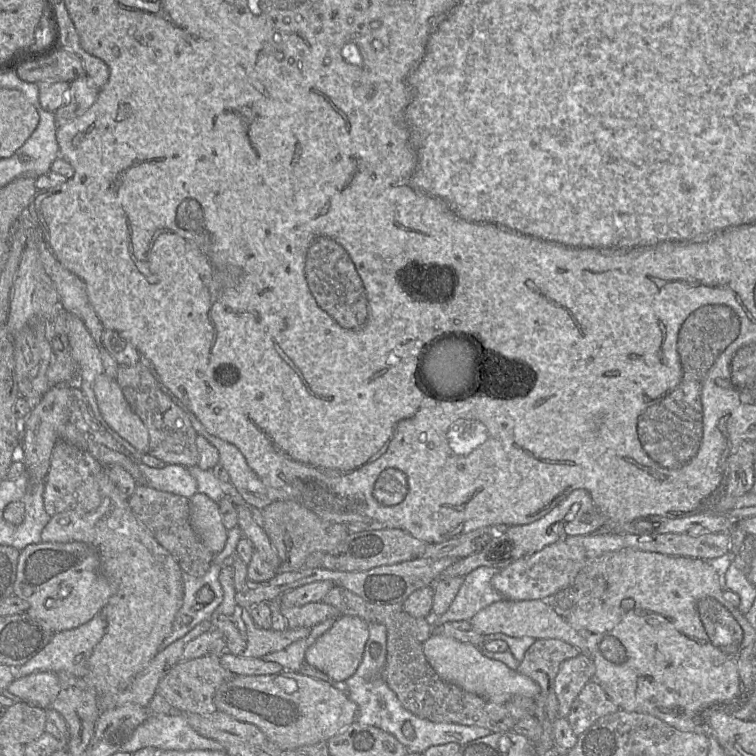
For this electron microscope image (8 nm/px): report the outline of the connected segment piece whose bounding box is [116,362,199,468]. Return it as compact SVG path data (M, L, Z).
M141 362L134 365L118 365L116 381L130 405L132 411L141 419L149 434L147 454L161 460L165 464L181 465L183 467L197 466L199 453L196 446L198 433L193 428L186 413L187 409L157 380L153 368L144 366Z

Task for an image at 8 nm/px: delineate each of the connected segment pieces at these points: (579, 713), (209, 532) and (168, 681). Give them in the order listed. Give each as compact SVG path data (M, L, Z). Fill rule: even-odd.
M592 679L573 701L567 720L574 733L579 736L597 719L619 709L619 706L606 694L599 682Z
M203 493L189 499L191 525L200 539L214 555L221 552L227 541L227 530L219 513L218 504Z
M208 654L192 660L180 660L159 682L156 693L162 695L174 710L198 714L212 714L217 710L214 695L221 684L235 676L222 667L219 656Z

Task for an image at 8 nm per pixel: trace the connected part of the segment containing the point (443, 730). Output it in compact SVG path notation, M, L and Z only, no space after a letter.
M378 623L369 624L369 638L365 646L362 661L356 672L345 681L349 698L358 706L355 722L375 726L392 734L400 743L407 747L409 753L418 754L435 745L453 742L462 746L492 733L491 730L479 726L435 723L420 718L407 710L384 680L386 643L386 627Z

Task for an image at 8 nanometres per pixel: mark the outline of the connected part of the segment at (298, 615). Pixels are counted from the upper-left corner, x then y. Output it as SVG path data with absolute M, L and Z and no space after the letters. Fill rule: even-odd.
M310 602L302 606L280 606L288 628L311 628L329 618L338 618L341 612L324 602Z

